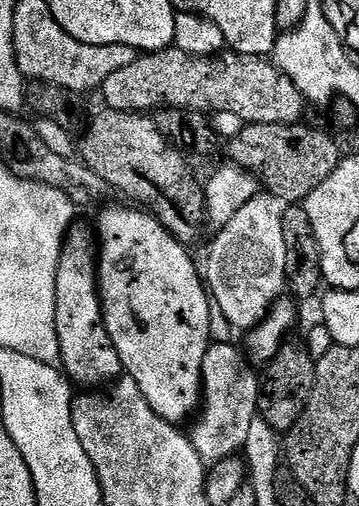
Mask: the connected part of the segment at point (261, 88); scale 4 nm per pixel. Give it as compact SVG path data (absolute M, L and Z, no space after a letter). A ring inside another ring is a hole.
M169 48L141 53L127 68L114 72L102 87L104 106L127 114L155 112L162 108L202 110L209 116L231 112L245 124L297 125L304 114L302 92L267 57L221 52L211 58L190 56Z

